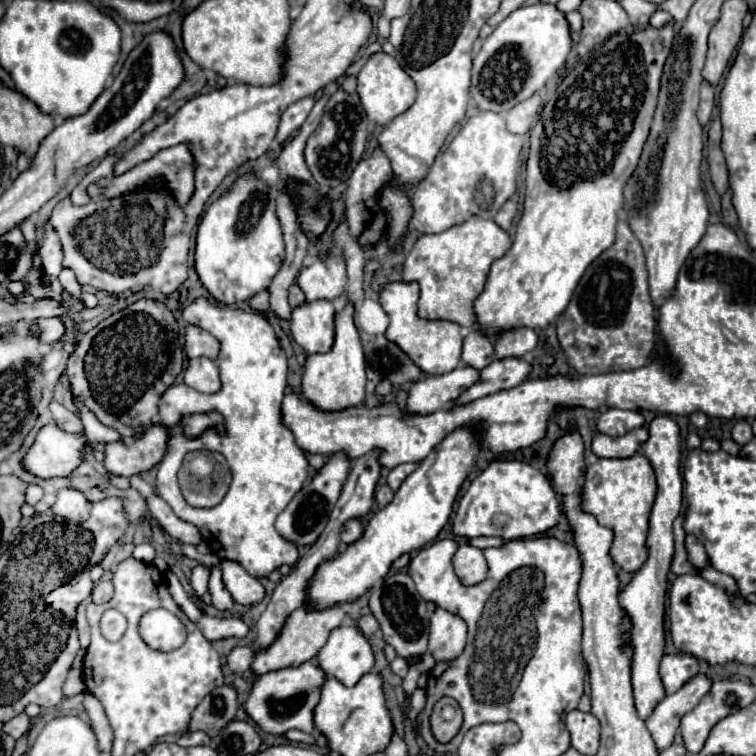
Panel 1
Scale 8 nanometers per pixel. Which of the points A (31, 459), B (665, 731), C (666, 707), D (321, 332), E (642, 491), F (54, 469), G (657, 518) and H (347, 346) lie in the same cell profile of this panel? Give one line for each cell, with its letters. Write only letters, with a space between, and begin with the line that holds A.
A F
B C
D
E
G
H

